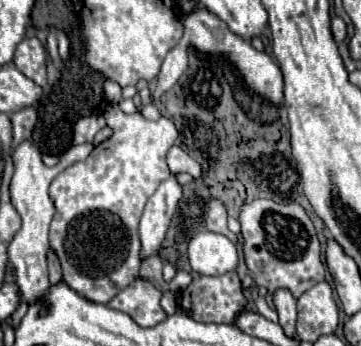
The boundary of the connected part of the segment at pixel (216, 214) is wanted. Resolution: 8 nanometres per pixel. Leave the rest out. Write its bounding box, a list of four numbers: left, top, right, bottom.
[207,198,237,244]

